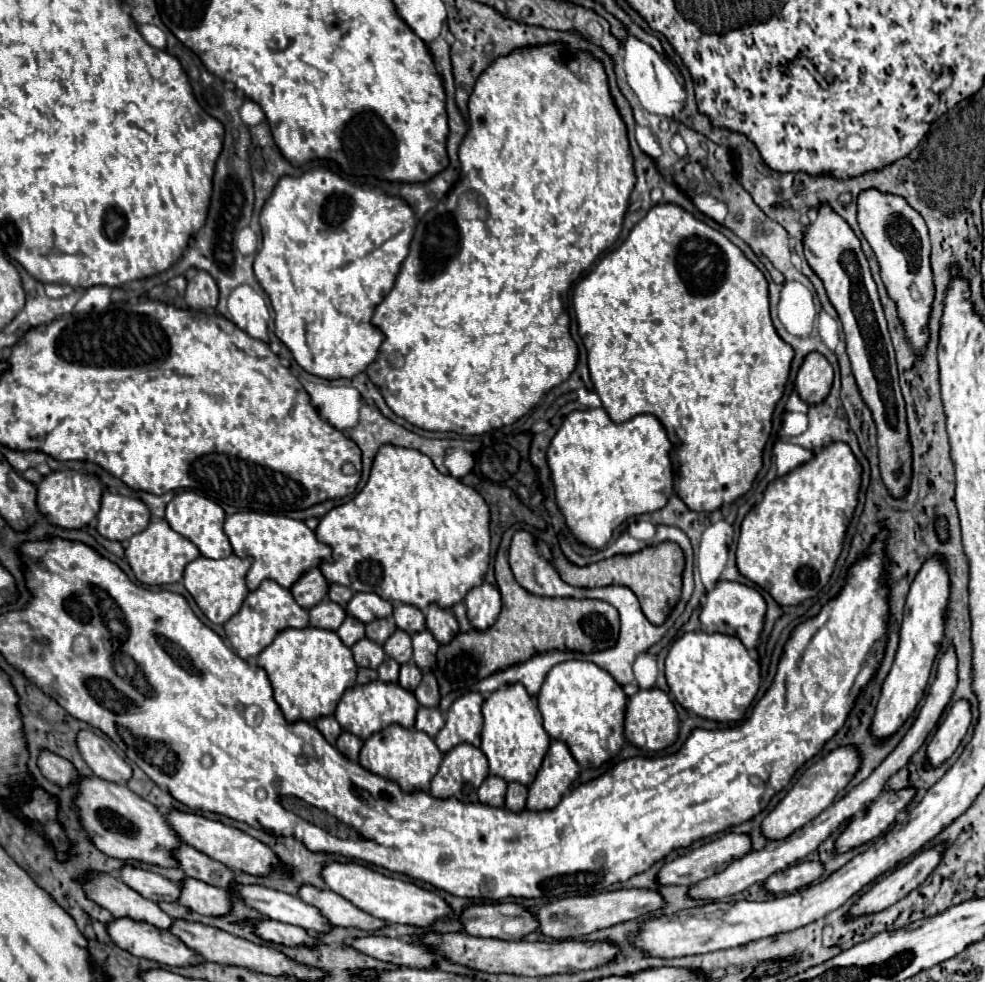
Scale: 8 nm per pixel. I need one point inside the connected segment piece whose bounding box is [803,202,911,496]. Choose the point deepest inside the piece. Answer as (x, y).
(833, 251)

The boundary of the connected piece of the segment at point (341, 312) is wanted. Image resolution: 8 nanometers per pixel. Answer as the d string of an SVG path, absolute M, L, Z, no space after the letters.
M315 166L315 168L307 170L305 174L301 174L297 178L283 176L277 182L277 186L275 186L273 194L269 196L269 200L265 202L265 206L261 210L261 220L259 222L261 222L263 242L261 242L261 250L255 256L253 270L255 270L255 276L257 276L259 284L261 284L261 288L267 292L273 310L275 310L275 336L291 350L295 362L301 368L305 368L309 374L315 374L315 376L321 376L321 378L327 378L327 380L333 380L333 378L353 378L353 376L361 374L377 358L379 346L385 340L383 332L377 326L371 324L371 316L373 316L375 306L389 294L389 290L395 284L395 278L399 274L399 268L401 268L403 260L409 254L409 244L413 240L415 224L417 224L413 206L407 200L399 198L399 196L385 194L377 186L369 186L369 184L359 186L359 184L353 184L349 180L343 180L341 176L337 176L335 172L331 172L325 166Z

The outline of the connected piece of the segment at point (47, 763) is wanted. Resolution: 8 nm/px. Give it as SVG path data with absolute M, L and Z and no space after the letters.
M43 750L39 756L39 768L49 780L53 780L55 784L61 784L61 786L69 784L77 776L75 768L69 760L55 756L53 752L47 752L47 750Z

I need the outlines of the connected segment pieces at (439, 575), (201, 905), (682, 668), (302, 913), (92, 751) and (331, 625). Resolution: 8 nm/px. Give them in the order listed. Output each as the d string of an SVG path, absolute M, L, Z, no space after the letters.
M391 444L381 446L379 452L375 454L375 460L373 460L373 466L371 466L371 474L369 474L369 480L363 486L363 490L355 498L351 498L349 502L331 508L319 520L319 526L317 526L315 534L317 534L317 538L321 542L327 542L331 546L331 550L333 550L333 562L321 562L321 566L319 566L323 576L327 578L327 582L343 584L343 570L345 570L347 576L349 576L351 590L355 590L355 592L377 592L383 600L389 600L393 604L403 602L403 604L411 604L411 606L417 606L417 608L425 608L431 602L437 602L441 608L451 608L453 604L461 602L465 598L465 594L473 586L479 586L483 582L483 576L485 576L489 566L489 506L479 496L479 492L473 490L471 486L465 486L461 480L457 480L457 478L453 478L449 474L441 474L433 466L431 458L427 458L419 450L399 448L399 446L391 446Z
M193 878L179 882L179 886L183 890L179 904L191 908L193 912L217 918L217 916L225 916L233 910L231 898L229 898L227 890L223 890L223 888L215 888L215 886L209 886L205 882L199 882Z
M685 632L677 638L665 658L665 678L675 700L701 718L717 722L737 722L751 706L759 684L759 664L735 636Z
M231 884L231 890L235 890L247 906L259 910L263 916L285 922L285 924L295 924L305 928L307 932L317 932L317 934L329 934L333 930L333 924L315 910L315 906L303 902L297 896L289 896L285 892L277 892L273 888L265 886L239 886Z
M83 730L77 734L77 746L97 778L115 784L127 784L131 780L131 766L101 736L93 734L91 730Z
M323 598L319 604L315 604L313 608L309 608L309 618L311 618L311 626L315 628L325 628L325 630L337 630L345 618L345 610L331 602L329 598Z

